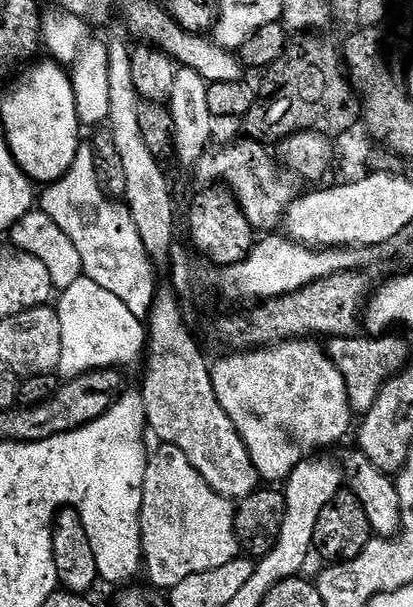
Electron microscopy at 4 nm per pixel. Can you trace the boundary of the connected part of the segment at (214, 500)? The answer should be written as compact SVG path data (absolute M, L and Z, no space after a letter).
M170 443L160 444L158 450L148 456L144 471L144 485L143 485L143 503L140 511L140 529L141 529L141 550L143 567L145 570L145 577L151 581L152 585L168 591L179 585L186 577L191 577L195 573L207 573L211 569L219 569L219 565L227 565L232 559L238 558L239 544L237 541L237 534L235 533L235 503L232 499L224 499L219 493L215 493L213 489L205 481L203 477L189 461L187 461L186 454L183 453L178 446L173 446Z

